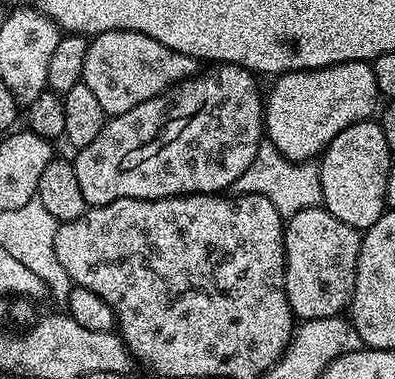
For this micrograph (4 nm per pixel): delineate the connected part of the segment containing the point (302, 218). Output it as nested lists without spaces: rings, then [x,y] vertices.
[[[322,205],[301,209],[284,222],[285,293],[296,320],[342,316],[350,308],[360,238],[360,228],[337,221]]]

